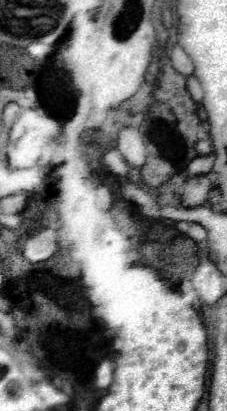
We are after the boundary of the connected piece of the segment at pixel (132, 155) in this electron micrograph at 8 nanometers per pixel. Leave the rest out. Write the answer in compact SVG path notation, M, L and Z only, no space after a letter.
M132 127L120 129L118 147L116 149L124 155L124 159L130 165L142 167L146 163L146 147L144 147L144 141L142 141L142 135L134 135Z

